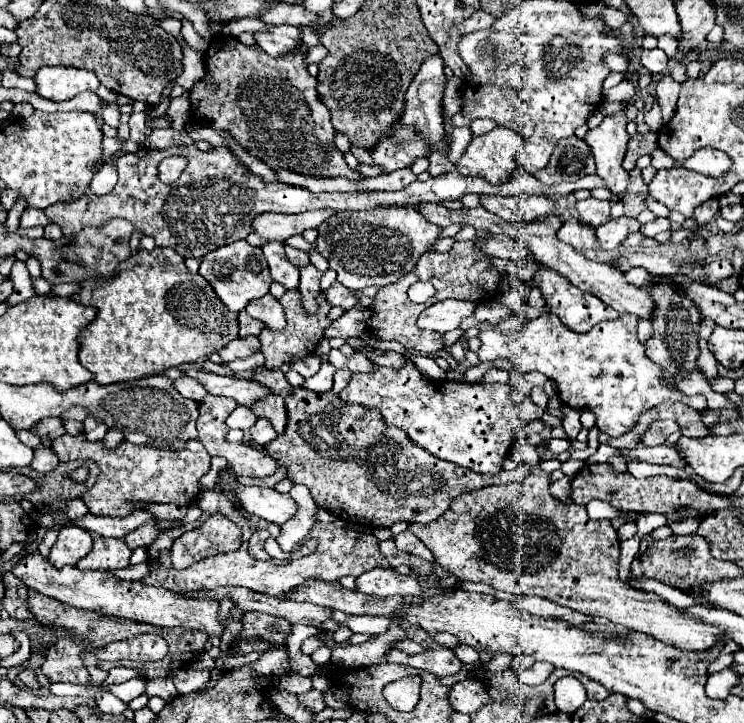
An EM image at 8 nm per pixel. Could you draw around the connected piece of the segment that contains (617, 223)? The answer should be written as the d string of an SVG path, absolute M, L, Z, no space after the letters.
M619 217L619 219L611 219L609 223L601 225L597 229L597 239L599 239L599 249L603 251L613 251L619 245L623 245L623 241L627 239L629 233L637 231L639 223L635 219L629 217Z

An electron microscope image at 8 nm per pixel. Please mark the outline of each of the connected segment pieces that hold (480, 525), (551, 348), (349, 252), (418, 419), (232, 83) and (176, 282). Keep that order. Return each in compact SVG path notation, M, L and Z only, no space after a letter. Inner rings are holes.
M529 475L519 483L491 485L475 493L459 495L459 499L451 503L449 511L443 513L443 517L427 525L411 523L409 531L413 531L429 547L429 551L435 555L437 565L441 565L461 581L479 581L491 585L493 589L509 591L513 595L539 595L585 615L607 617L609 621L625 625L627 629L649 633L655 639L671 645L675 643L683 649L707 649L721 635L719 629L703 621L683 617L659 595L643 593L621 583L617 577L619 539L611 521L589 519L583 505L557 503L549 493L547 475Z
M551 313L531 319L515 335L503 335L491 329L481 331L481 349L477 351L477 355L481 362L509 357L515 370L535 369L545 377L555 379L561 403L577 409L591 409L597 417L597 427L611 437L623 435L635 425L637 417L643 411L669 399L677 399L697 411L705 411L705 395L679 395L677 391L659 383L661 369L645 357L643 345L637 339L637 323L639 319L635 319L635 315L619 313L619 319L597 323L589 333L579 335L569 327L563 327L559 317Z
M379 207L369 211L343 211L331 215L319 227L315 249L337 271L337 281L349 289L369 285L385 287L407 275L417 259L435 243L441 229L425 221L413 207Z
M409 357L403 359L405 365L399 369L375 365L375 371L371 373L353 373L349 385L339 397L347 403L379 409L387 425L399 427L417 447L423 447L443 461L475 473L497 475L517 439L515 431L527 427L533 419L545 413L545 409L537 407L531 399L515 403L511 399L509 383L485 385L447 379L427 381Z
M213 37L211 45L205 53L207 75L193 85L191 99L191 115L195 113L197 121L209 121L217 129L229 131L251 155L265 161L271 169L289 169L303 175L315 177L349 177L361 179L361 173L355 173L347 167L343 153L335 149L335 129L329 121L327 107L319 101L315 93L315 77L307 73L305 67L305 51L307 47L295 47L283 57L271 57L257 45L243 45L239 41L225 41L225 37ZM207 85L215 85L215 91L209 91Z
M157 247L151 253L137 251L127 261L119 263L115 277L103 281L85 281L81 283L79 295L73 299L87 303L97 309L97 317L83 331L79 343L79 361L85 369L95 375L97 383L109 385L127 379L141 379L151 375L161 375L169 367L179 367L187 363L197 363L209 359L211 353L223 349L229 341L239 337L239 321L233 311L223 307L223 301L217 299L215 291L209 287L207 279L199 273L191 273L183 257L169 247Z

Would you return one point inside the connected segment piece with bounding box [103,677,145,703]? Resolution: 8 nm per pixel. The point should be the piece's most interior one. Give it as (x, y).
(126, 691)

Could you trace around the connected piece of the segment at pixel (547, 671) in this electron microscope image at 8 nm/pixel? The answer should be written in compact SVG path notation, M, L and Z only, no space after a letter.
M535 661L527 671L523 671L519 675L519 679L527 685L541 685L543 681L547 681L547 677L555 671L555 667L551 667L551 663L543 663L543 661Z

